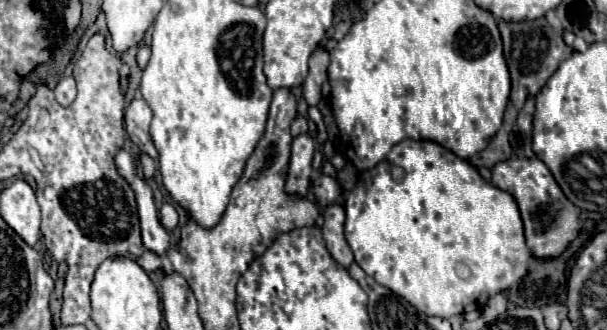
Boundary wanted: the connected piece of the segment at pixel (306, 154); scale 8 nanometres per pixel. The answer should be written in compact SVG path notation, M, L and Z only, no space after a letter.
M301 134L301 136L293 138L289 178L287 178L289 194L305 196L305 192L309 188L309 178L313 172L313 154L315 154L315 144L309 134Z

